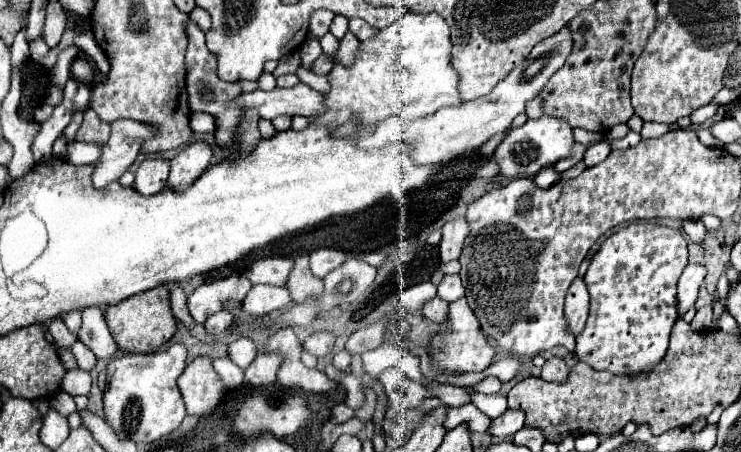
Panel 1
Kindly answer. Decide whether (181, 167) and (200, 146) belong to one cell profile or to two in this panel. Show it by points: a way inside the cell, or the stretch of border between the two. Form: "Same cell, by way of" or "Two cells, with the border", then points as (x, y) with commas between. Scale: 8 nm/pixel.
Same cell, by way of (185, 164)

